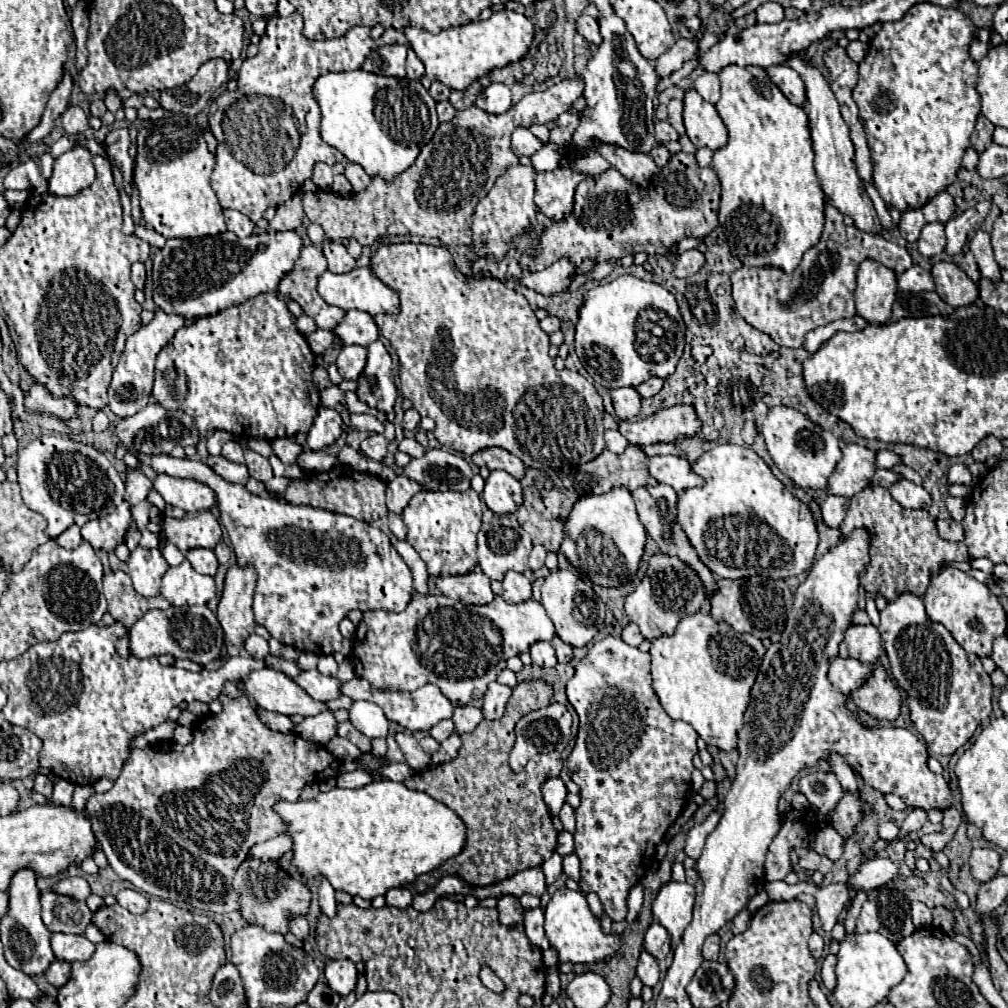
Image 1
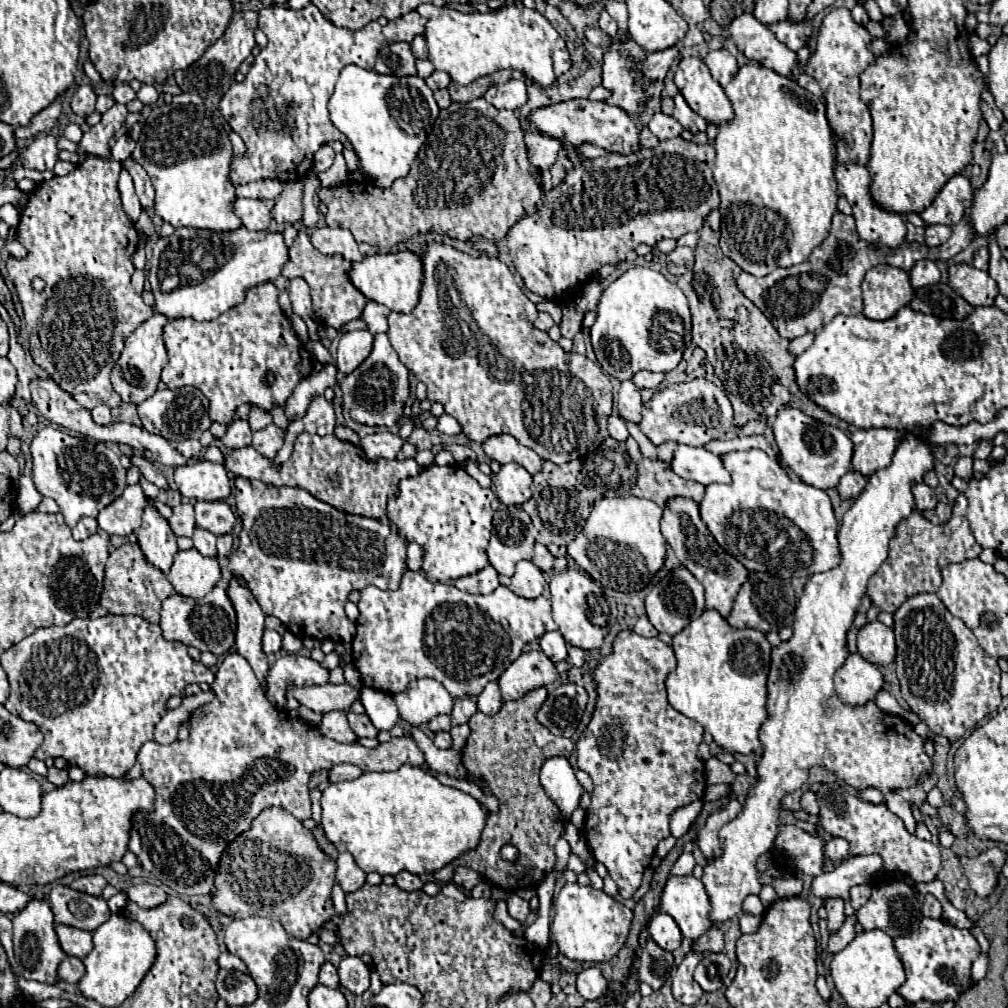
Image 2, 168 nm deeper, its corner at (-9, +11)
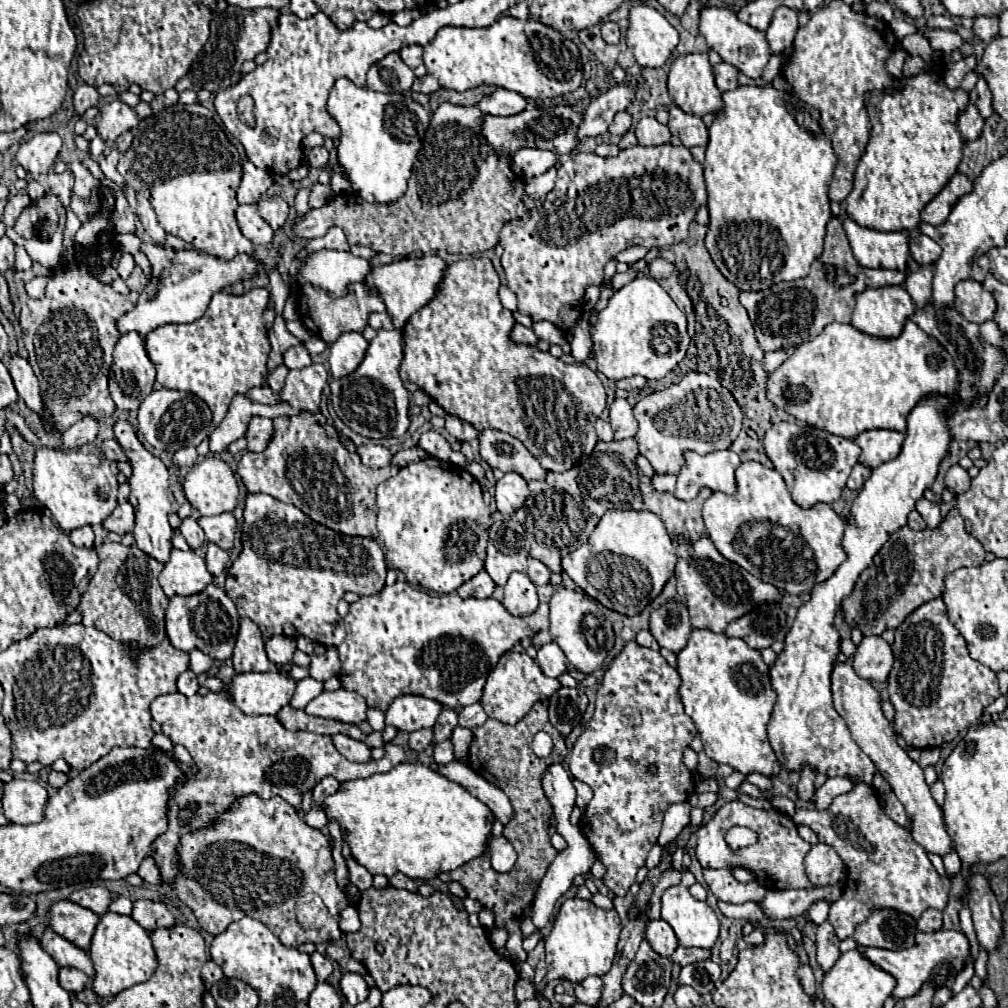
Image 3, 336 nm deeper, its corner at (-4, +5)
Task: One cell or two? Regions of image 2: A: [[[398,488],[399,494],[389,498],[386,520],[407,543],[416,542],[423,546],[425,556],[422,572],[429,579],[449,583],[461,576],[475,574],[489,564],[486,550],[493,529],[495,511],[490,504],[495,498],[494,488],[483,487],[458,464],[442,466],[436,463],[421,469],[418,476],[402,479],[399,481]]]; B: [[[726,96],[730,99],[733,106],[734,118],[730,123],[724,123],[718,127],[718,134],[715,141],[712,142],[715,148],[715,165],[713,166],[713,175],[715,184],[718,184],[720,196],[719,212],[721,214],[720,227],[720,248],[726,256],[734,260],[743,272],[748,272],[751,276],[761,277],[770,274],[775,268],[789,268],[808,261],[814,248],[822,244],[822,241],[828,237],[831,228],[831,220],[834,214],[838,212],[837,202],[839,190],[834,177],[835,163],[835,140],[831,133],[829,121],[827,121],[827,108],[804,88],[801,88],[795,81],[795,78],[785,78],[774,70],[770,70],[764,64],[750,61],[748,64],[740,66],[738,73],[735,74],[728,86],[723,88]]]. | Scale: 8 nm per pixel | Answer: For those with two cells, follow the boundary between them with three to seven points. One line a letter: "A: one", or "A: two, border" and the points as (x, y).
A: one
B: one

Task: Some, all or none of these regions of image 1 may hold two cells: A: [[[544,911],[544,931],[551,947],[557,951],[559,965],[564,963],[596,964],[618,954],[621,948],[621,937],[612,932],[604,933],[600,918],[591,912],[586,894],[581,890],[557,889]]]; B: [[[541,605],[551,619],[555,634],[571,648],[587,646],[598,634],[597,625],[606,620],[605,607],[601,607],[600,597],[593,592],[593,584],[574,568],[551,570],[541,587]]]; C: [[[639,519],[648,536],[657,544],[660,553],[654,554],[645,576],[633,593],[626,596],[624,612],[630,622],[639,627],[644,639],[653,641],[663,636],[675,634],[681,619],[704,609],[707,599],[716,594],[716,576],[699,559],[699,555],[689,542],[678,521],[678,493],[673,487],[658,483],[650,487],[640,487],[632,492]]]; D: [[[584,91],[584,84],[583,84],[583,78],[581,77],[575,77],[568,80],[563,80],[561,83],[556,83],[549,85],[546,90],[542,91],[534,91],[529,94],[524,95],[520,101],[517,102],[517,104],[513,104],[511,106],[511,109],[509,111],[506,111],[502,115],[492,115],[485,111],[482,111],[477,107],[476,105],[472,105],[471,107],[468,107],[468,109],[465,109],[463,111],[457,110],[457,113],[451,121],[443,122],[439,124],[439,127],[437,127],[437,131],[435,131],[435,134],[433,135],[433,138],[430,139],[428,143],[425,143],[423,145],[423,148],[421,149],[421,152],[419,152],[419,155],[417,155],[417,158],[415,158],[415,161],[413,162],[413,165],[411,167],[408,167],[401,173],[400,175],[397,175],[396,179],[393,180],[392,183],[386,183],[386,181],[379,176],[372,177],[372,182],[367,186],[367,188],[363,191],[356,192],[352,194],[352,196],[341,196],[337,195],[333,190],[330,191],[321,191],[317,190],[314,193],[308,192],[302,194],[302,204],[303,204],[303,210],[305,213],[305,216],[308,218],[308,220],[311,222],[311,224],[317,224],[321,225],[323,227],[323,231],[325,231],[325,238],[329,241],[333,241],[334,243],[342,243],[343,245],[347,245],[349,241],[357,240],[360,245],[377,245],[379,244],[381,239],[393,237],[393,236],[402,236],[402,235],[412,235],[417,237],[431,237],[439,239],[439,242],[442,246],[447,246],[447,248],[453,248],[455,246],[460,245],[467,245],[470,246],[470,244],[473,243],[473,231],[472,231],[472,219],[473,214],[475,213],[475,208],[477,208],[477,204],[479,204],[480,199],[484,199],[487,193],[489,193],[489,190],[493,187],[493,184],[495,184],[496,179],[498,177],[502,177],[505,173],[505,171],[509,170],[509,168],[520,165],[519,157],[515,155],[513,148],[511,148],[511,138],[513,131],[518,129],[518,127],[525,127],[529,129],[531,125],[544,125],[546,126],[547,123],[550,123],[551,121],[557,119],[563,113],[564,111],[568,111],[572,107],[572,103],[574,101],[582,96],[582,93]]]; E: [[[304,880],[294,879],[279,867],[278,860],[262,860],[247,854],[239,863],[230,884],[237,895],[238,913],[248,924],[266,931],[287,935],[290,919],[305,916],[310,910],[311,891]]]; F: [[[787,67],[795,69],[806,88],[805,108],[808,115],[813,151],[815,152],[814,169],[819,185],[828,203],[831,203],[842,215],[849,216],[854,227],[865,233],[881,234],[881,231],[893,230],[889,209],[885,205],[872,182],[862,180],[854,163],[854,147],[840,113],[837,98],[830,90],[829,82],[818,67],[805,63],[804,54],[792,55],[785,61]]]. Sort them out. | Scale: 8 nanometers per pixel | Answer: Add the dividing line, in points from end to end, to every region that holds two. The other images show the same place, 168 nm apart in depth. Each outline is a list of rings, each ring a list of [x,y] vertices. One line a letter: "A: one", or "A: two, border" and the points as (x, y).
A: one
B: one
C: two, border (660, 552), (679, 558), (700, 580), (707, 598)
D: one
E: one
F: two, border (862, 180), (861, 183), (864, 191), (872, 202), (876, 215), (884, 228)

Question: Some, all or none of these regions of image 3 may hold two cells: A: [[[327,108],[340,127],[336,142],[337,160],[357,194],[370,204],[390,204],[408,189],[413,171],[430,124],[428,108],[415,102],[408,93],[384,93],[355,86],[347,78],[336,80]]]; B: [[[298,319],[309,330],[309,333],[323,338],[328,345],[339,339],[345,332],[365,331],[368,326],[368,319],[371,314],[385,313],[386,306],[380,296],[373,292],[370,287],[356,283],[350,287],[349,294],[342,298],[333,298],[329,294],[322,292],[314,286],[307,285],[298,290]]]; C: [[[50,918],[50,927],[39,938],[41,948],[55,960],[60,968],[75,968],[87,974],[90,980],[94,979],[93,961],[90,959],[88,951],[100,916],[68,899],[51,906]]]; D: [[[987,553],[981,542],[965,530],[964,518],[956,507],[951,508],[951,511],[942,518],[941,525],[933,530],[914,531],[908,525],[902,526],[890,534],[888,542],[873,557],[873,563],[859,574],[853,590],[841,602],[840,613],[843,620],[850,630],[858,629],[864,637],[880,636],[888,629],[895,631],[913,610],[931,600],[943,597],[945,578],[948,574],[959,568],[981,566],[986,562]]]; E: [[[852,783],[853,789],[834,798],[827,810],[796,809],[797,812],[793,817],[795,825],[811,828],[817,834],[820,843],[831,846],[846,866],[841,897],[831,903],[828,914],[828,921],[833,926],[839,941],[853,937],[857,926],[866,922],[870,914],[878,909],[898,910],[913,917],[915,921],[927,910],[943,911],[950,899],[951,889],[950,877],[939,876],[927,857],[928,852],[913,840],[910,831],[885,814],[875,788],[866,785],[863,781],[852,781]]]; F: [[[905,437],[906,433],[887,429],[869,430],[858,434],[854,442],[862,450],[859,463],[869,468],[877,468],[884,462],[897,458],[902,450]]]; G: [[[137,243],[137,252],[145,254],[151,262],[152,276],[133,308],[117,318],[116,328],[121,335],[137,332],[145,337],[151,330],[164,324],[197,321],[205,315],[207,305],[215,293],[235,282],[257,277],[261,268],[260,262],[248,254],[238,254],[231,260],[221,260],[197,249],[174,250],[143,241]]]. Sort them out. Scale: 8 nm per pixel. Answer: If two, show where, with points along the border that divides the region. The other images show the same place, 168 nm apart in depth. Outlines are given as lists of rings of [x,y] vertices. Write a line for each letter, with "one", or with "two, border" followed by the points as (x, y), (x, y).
A: one
B: one
C: two, border (49, 927), (68, 939), (87, 952)
D: one
E: one
F: one
G: one

